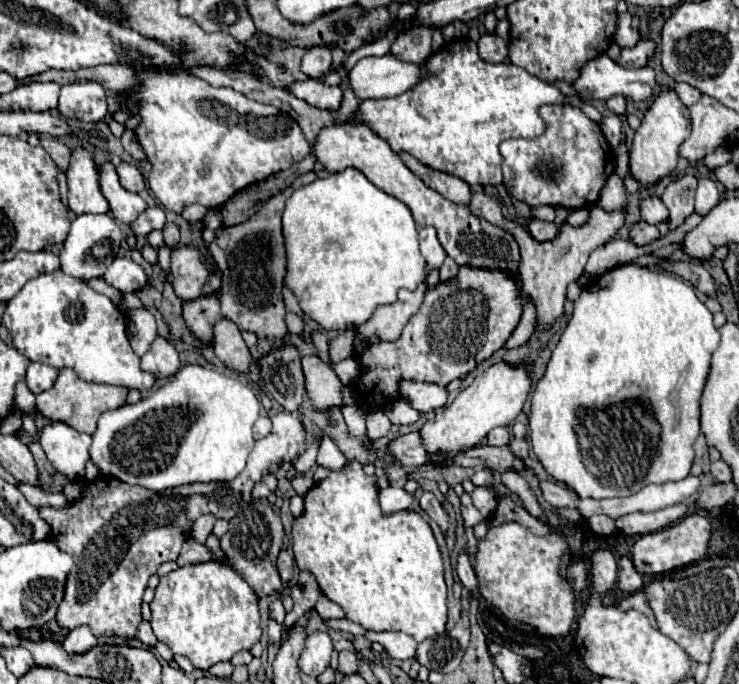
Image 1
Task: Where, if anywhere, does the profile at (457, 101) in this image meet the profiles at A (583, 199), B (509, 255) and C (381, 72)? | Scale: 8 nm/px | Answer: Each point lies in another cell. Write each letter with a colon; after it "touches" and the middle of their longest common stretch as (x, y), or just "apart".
A: touches (525, 136)
B: touches (379, 136)
C: touches (399, 93)

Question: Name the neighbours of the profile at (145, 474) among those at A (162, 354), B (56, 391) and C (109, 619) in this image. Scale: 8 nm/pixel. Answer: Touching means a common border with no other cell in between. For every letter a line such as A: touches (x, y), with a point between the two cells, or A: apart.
A: touches (175, 373)
B: touches (102, 413)
C: touches (162, 489)

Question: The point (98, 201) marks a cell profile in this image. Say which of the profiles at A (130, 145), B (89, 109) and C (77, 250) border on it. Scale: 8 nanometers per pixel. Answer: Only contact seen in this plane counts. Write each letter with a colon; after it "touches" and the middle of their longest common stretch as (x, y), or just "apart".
A: apart
B: apart
C: touches (92, 212)

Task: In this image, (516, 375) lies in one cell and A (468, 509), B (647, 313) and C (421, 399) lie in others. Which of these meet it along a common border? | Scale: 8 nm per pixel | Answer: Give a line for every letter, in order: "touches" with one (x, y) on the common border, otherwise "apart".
A: apart
B: touches (530, 394)
C: touches (440, 407)

